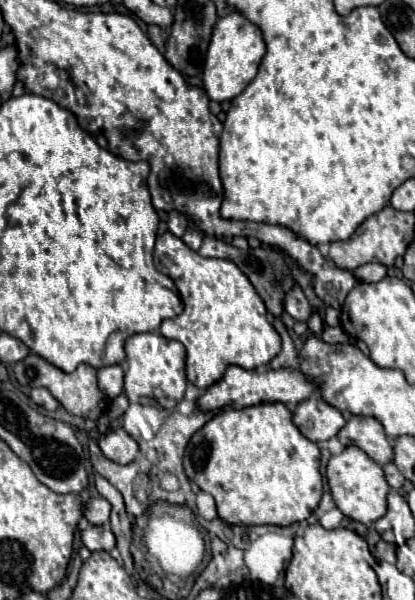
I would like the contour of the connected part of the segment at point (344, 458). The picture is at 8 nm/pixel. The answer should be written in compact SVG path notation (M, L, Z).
M346 446L344 452L328 460L326 480L330 494L344 516L362 524L370 524L386 514L386 494L390 486L386 484L382 468L374 460L370 460L358 446Z

